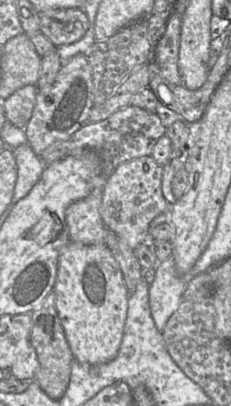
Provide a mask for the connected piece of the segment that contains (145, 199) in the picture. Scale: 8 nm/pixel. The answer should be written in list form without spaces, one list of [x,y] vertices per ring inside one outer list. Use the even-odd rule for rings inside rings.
[[[142,156],[120,164],[106,179],[99,209],[100,215],[107,229],[114,232],[132,249],[149,240],[150,222],[167,210],[167,201],[161,190],[162,172],[163,166],[157,164],[151,156]]]

